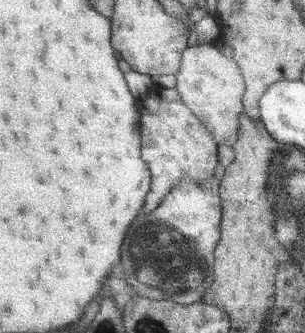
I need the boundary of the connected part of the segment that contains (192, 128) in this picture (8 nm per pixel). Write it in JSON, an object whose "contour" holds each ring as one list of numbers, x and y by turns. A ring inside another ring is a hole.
{"contour":[[156,86,155,92,140,101,141,138,143,139,143,160,148,164,152,174,152,190,144,212,160,208,164,198,172,192,184,177,206,180,212,177,219,164,217,140,207,126,192,112,191,107,176,89]]}

